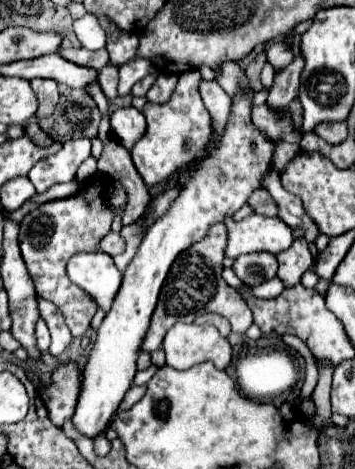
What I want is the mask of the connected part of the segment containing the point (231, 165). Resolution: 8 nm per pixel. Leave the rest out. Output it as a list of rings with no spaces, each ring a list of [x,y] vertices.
[[[248,87],[244,95],[232,99],[224,133],[218,137],[212,131],[212,147],[202,149],[190,163],[188,171],[180,175],[178,197],[172,201],[170,209],[158,217],[150,229],[146,229],[138,253],[124,271],[122,289],[118,291],[112,309],[106,313],[98,329],[96,345],[84,367],[82,391],[76,413],[72,417],[78,433],[86,435],[88,439],[96,439],[108,429],[124,393],[132,387],[140,343],[148,331],[150,315],[156,307],[160,287],[170,273],[170,265],[178,259],[180,253],[202,241],[212,225],[222,223],[224,217],[232,217],[254,191],[262,189],[262,179],[272,165],[276,141],[254,127],[250,119],[254,107],[252,97],[254,89]]]

